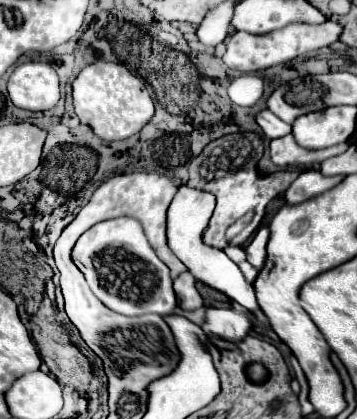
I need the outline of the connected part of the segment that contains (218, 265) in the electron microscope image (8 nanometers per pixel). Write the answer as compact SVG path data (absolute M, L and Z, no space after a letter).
M180 186L170 208L168 208L168 230L166 230L168 248L182 260L182 264L192 272L192 276L198 282L208 284L210 288L228 296L228 300L232 300L232 302L254 312L258 308L258 304L253 285L246 282L246 278L242 276L238 265L230 260L222 250L210 248L202 242L202 234L208 226L212 212L214 212L214 206L216 206L214 194L194 190L190 186Z

